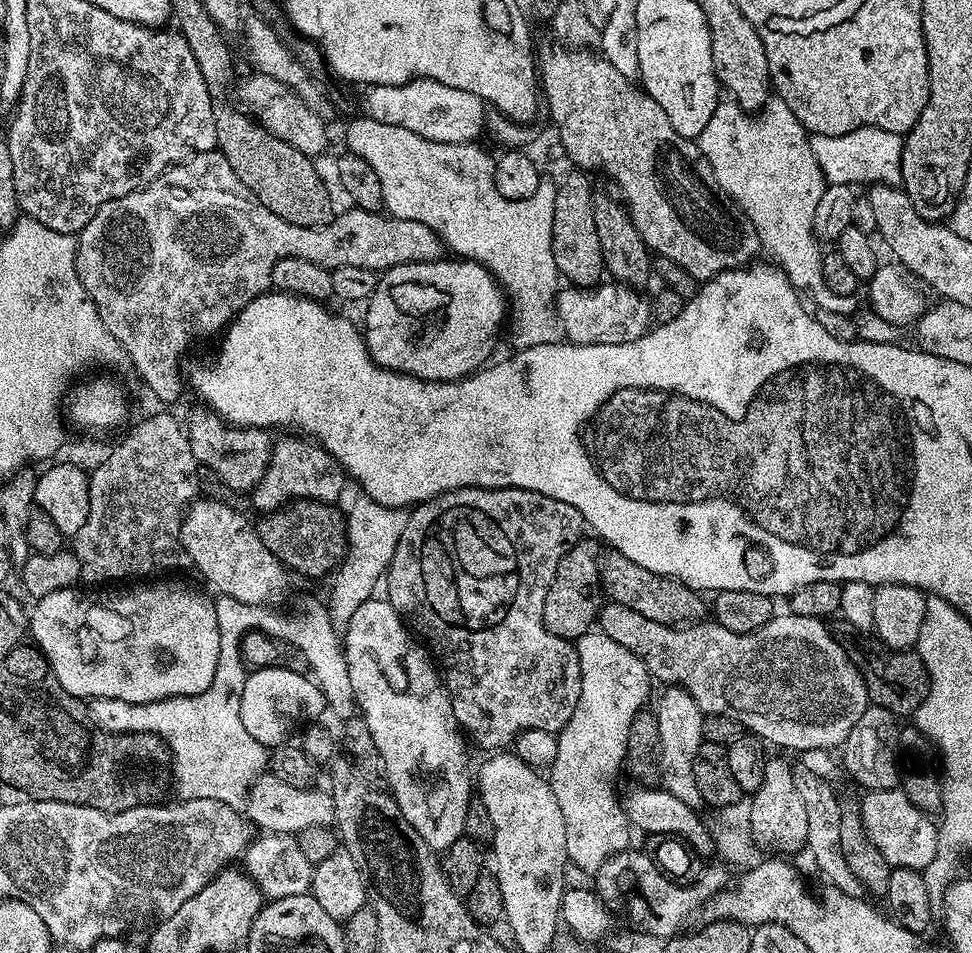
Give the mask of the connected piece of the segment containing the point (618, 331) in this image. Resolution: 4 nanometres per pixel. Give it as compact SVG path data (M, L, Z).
M601 282L597 284L595 288L577 288L575 286L561 287L559 292L556 293L555 309L563 328L563 335L573 344L617 344L618 342L634 342L639 336L649 331L650 321L652 320L652 310L649 301L647 299L643 300L640 295L641 293L637 291L637 289L630 288L627 284L617 284L615 282Z

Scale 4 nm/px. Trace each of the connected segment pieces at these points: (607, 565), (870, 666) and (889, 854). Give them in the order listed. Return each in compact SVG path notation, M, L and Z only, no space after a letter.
M608 550L601 555L600 586L603 595L611 603L630 606L630 610L638 610L638 614L650 618L650 622L691 626L703 621L706 616L705 597L695 588L686 586L681 580L676 580L672 576L654 574L654 570L646 570L646 566L638 566L638 562L630 562L626 554Z
M841 623L838 628L838 639L842 650L848 655L853 669L858 673L859 679L864 681L868 691L869 701L877 708L885 708L893 712L898 718L911 717L922 706L928 696L930 679L928 668L915 655L912 650L885 650L875 643L867 644L865 633L854 626Z
M899 787L877 792L865 791L863 795L858 811L870 842L874 842L874 846L882 850L882 858L886 858L886 862L893 868L922 870L930 866L938 850L940 834L937 821L922 814L922 810L918 810L918 806L914 806L914 802L910 802L910 798L906 798L906 794Z

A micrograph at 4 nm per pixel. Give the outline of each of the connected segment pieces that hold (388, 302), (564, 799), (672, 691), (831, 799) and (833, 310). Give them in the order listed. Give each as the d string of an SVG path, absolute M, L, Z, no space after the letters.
M441 258L431 260L423 264L422 262L414 262L413 264L399 264L393 268L387 269L377 279L376 288L372 295L366 301L368 313L364 316L363 334L364 341L368 343L368 352L372 356L372 361L380 364L384 368L389 368L395 372L404 372L407 376L417 376L423 380L463 380L466 376L471 376L473 372L479 372L481 368L489 363L488 355L492 352L492 347L496 344L496 335L506 324L506 293L497 283L496 277L492 275L490 269L482 266L477 260L469 260L467 258Z
M589 634L575 645L582 670L582 694L570 722L556 737L558 750L550 783L566 822L568 863L580 872L595 874L602 862L629 847L630 825L612 783L622 772L630 726L636 715L645 711L648 691L654 684L644 663L608 636Z
M668 686L663 689L660 701L654 705L656 721L658 722L658 735L662 737L662 762L660 763L660 784L678 802L686 802L686 806L699 809L702 801L698 794L698 782L694 782L694 758L698 758L698 746L704 743L702 734L702 722L705 713L690 698L690 694L684 688Z
M796 764L792 769L794 774L794 786L802 794L802 806L806 806L806 852L812 855L816 868L829 880L835 891L841 892L843 896L865 895L862 882L854 878L850 872L850 866L846 862L846 854L842 854L841 827L842 827L842 805L836 798L836 792L815 772L804 764Z
M728 98L723 102L717 103L714 114L710 118L710 122L706 122L706 130L702 130L702 134L698 137L700 145L700 153L706 158L706 162L710 166L710 170L714 170L714 178L718 178L718 186L722 186L722 190L726 190L726 194L730 194L730 198L734 201L741 210L746 214L746 218L750 218L750 222L756 227L756 232L760 236L761 245L765 249L769 248L772 251L775 263L778 265L781 272L786 274L786 278L796 289L797 293L805 294L809 292L812 295L812 300L824 312L829 312L832 316L844 316L844 318L851 317L852 313L856 311L858 304L853 297L843 296L842 294L834 294L834 290L830 290L826 286L826 282L822 278L822 262L824 261L824 252L822 251L821 241L816 239L814 232L814 210L818 210L818 198L822 198L826 181L820 163L814 158L812 153L812 141L810 133L807 128L803 128L798 122L798 118L794 118L794 114L790 110L790 106L786 106L786 102L779 98L769 99L768 103L755 114L749 114L740 108L736 101Z

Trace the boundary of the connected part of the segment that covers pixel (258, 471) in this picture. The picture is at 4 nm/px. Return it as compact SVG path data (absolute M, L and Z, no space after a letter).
M200 406L197 412L190 413L186 419L186 431L197 465L214 470L233 493L251 493L264 477L270 455L269 433L265 429L233 426L207 407Z

